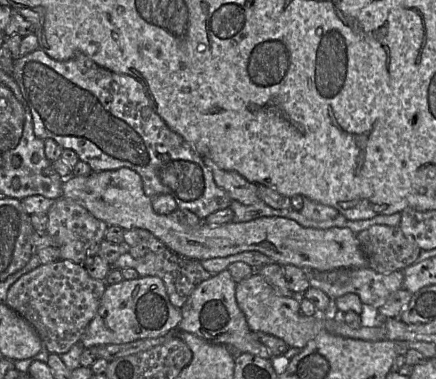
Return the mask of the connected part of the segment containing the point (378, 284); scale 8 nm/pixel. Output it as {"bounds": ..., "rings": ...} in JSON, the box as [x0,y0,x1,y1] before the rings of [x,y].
{"bounds":[304,267,404,308],"rings":[[[369,267],[347,268],[351,270],[351,278],[346,283],[333,284],[316,280],[309,271],[304,271],[310,286],[319,288],[333,301],[347,293],[357,294],[363,304],[379,308],[397,290],[403,288],[404,274],[402,270],[379,273]]]}

